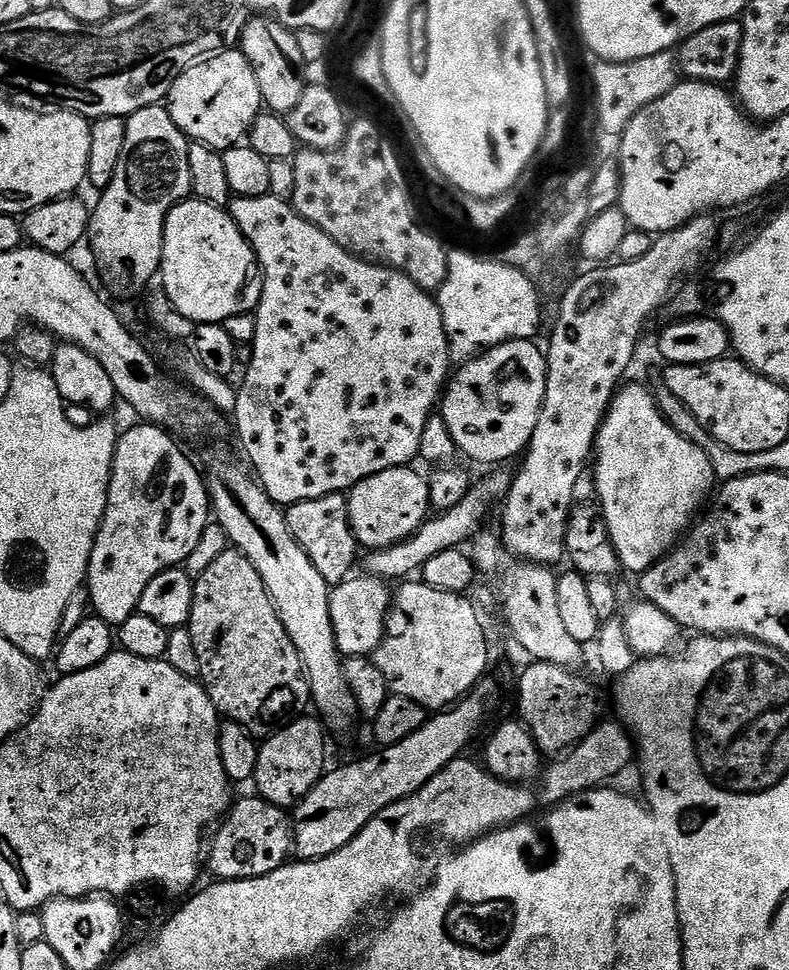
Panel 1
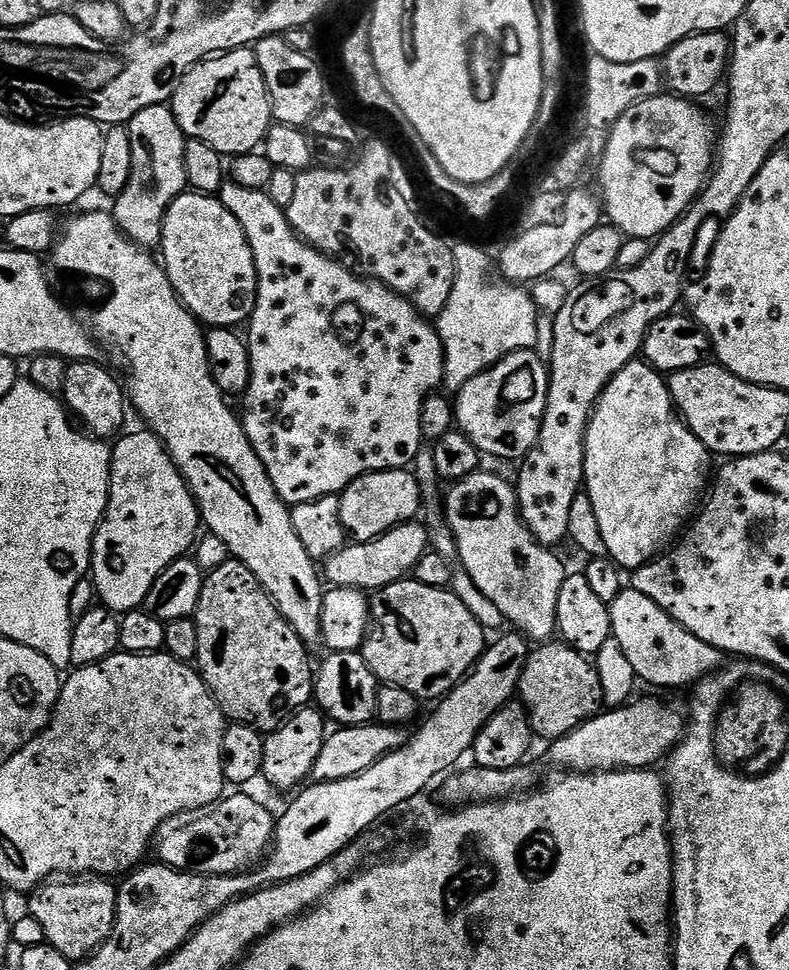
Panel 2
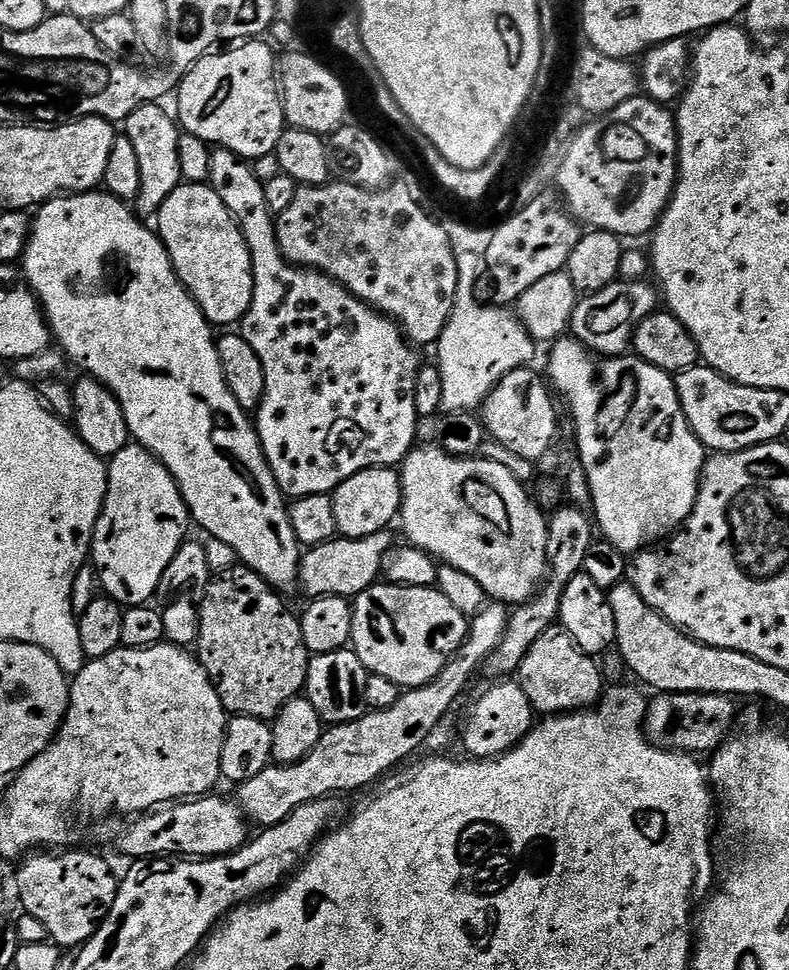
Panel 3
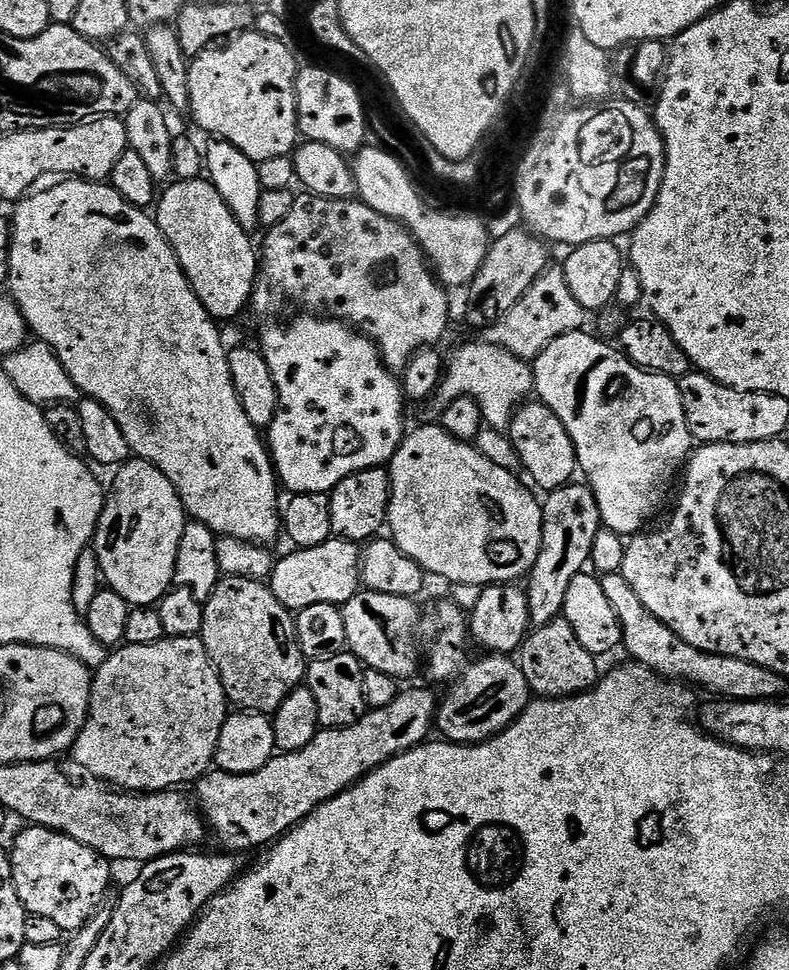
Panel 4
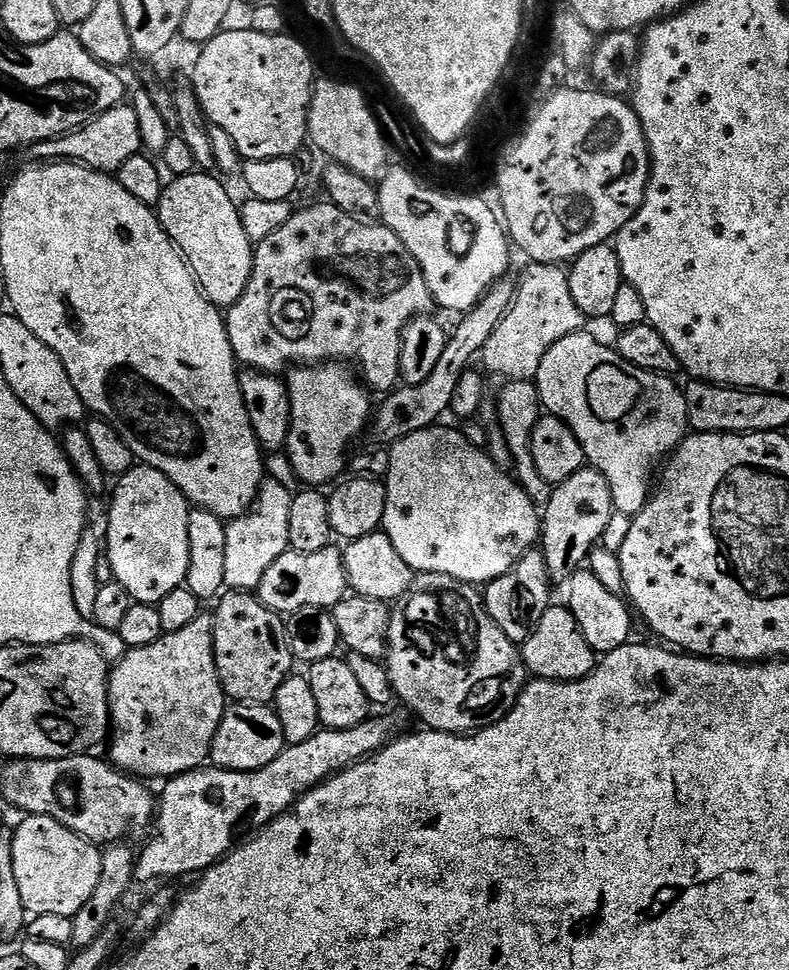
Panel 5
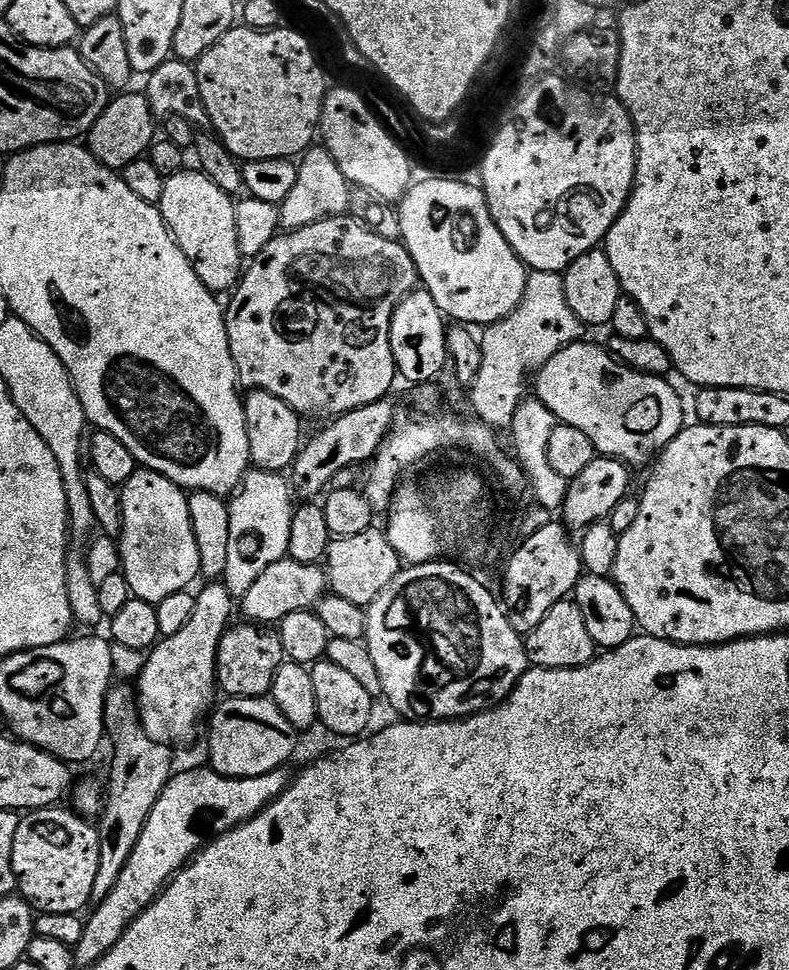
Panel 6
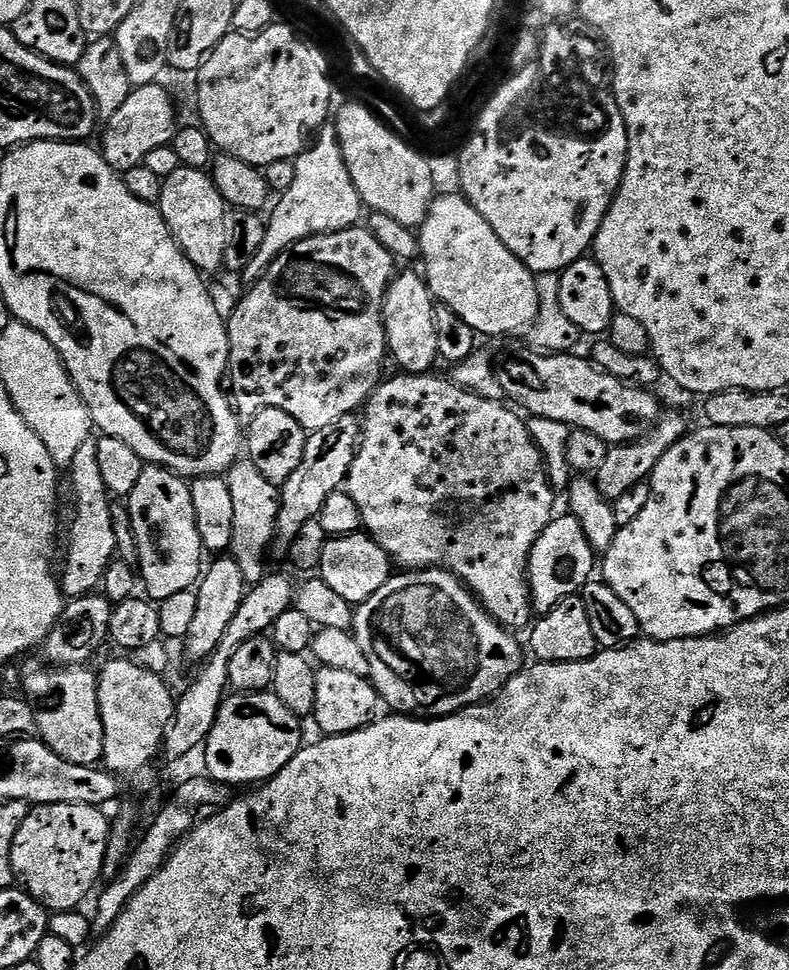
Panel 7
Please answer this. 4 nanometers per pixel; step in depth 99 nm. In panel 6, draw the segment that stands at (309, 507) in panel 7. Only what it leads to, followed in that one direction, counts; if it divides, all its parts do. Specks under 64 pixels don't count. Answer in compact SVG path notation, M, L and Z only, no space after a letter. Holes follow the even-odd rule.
M385 398L370 406L362 406L358 410L350 410L346 414L329 419L324 430L309 444L307 441L301 447L300 453L296 455L296 462L290 469L290 483L297 497L319 497L333 483L331 480L339 472L344 472L355 464L367 465L371 461L398 424L396 408L390 401L391 399Z

